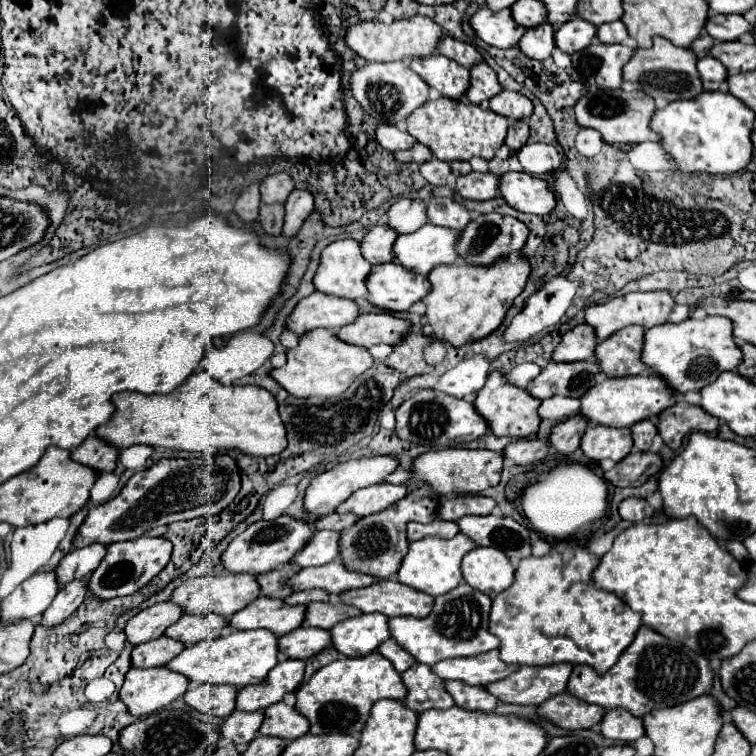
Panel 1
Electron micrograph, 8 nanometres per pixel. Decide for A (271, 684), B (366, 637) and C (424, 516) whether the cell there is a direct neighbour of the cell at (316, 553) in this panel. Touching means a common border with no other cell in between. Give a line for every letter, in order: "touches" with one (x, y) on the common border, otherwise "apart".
A: apart
B: apart
C: touches (339, 545)

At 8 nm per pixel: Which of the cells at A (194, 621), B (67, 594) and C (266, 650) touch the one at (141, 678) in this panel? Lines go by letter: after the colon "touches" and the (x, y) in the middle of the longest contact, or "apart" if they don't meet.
A: apart
B: apart
C: touches (179, 674)

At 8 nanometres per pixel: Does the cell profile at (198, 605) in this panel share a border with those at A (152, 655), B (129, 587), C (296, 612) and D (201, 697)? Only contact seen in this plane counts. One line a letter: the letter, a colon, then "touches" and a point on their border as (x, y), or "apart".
A: apart
B: apart
C: touches (244, 606)
D: apart

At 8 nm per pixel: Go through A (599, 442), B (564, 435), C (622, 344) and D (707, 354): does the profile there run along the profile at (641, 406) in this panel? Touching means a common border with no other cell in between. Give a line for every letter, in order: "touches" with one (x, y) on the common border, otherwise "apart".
A: touches (609, 426)
B: touches (584, 417)
C: touches (628, 376)
D: touches (665, 382)

